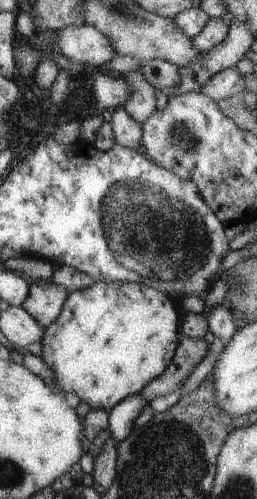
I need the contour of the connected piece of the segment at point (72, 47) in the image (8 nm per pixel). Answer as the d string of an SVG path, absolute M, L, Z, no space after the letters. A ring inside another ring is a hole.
M67 26L57 33L57 46L61 49L62 55L73 62L103 66L117 56L113 42L96 27Z

